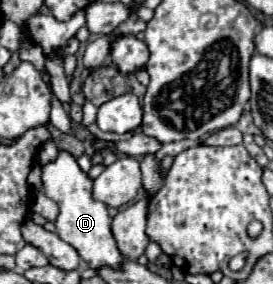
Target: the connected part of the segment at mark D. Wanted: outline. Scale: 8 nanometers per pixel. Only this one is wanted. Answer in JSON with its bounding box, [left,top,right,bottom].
[41,150,123,268]

